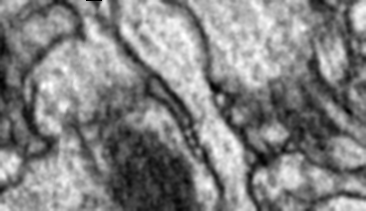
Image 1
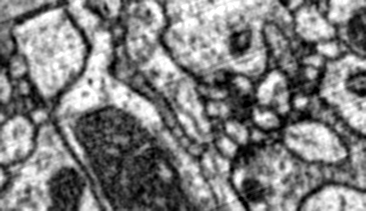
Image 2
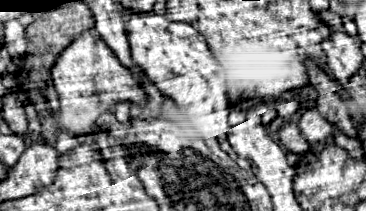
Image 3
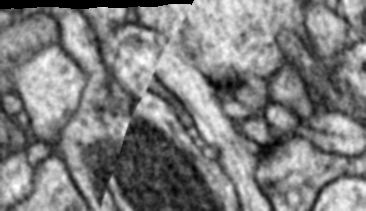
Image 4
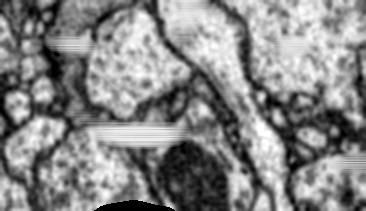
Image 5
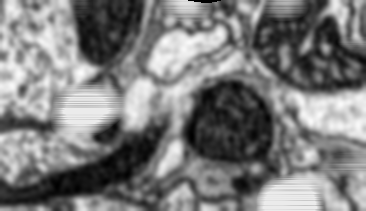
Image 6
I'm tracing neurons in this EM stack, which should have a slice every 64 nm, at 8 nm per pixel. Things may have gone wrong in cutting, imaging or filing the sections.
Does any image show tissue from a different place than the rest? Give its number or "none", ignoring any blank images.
6

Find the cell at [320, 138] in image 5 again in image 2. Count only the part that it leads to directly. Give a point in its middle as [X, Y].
[264, 118]

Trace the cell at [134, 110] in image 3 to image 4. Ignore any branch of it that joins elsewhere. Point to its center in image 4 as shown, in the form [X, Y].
[120, 101]

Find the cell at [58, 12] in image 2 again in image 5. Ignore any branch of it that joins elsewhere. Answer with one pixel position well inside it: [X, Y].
[132, 63]

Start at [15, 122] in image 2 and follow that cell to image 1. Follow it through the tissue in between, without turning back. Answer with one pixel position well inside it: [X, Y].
[2, 169]

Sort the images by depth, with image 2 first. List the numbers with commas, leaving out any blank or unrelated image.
2, 4, 3, 1, 5

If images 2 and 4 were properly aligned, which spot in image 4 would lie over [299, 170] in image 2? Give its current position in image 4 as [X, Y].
[316, 163]

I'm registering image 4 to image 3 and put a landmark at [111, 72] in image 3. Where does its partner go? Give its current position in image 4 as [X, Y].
[78, 78]

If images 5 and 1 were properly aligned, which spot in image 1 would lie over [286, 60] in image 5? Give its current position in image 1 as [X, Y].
[243, 61]

